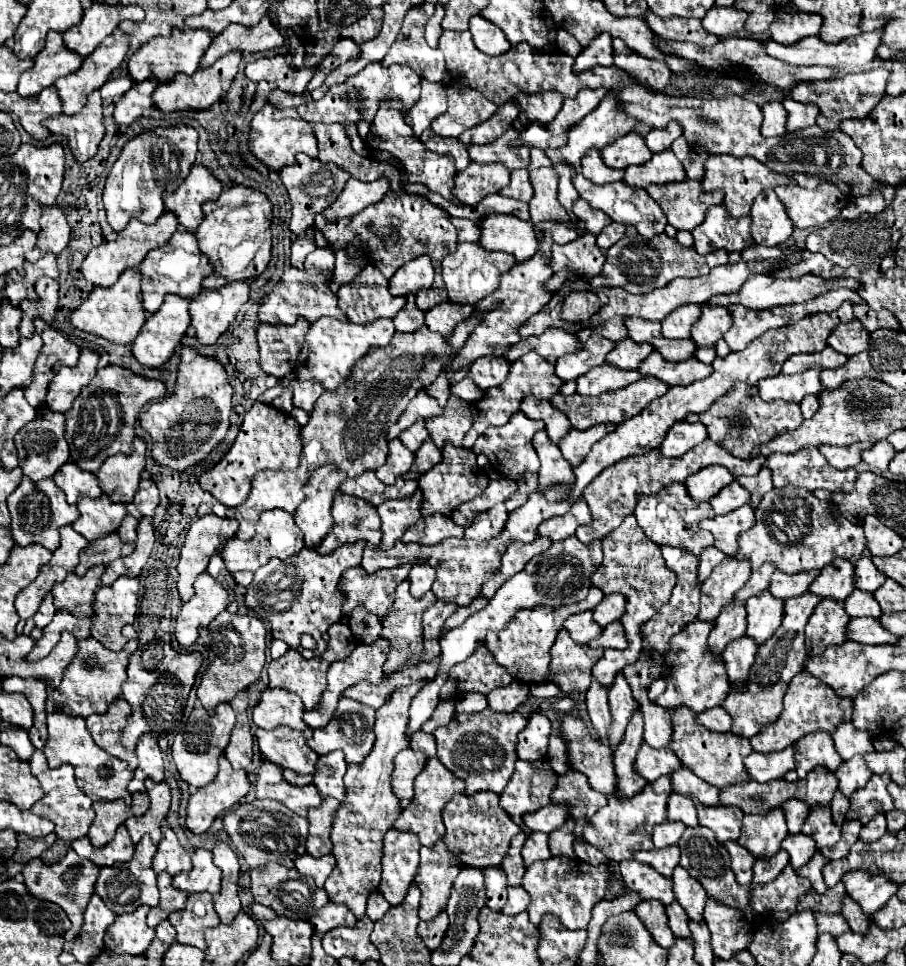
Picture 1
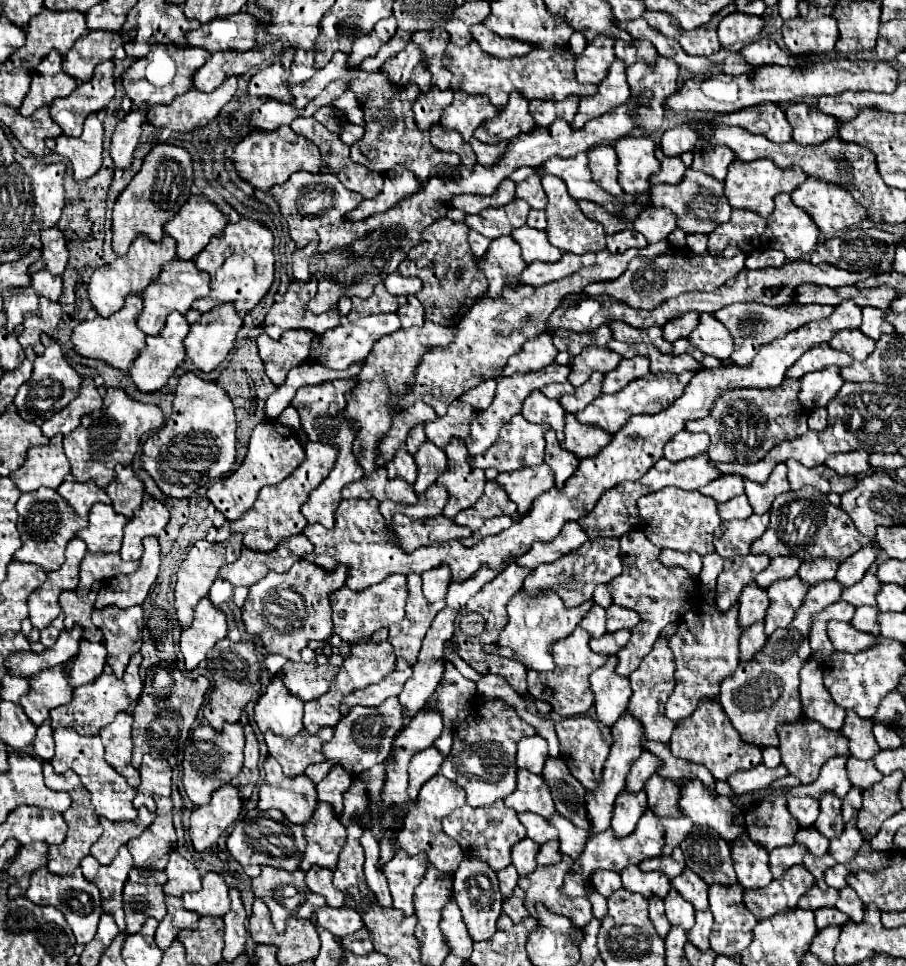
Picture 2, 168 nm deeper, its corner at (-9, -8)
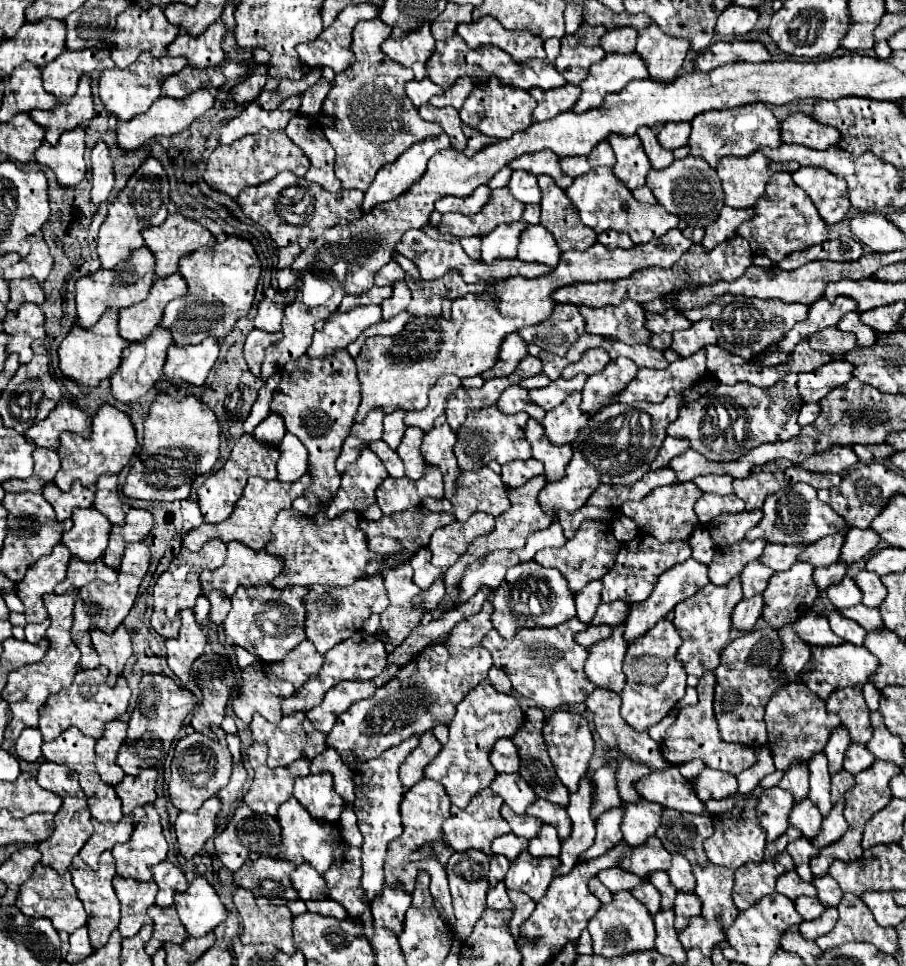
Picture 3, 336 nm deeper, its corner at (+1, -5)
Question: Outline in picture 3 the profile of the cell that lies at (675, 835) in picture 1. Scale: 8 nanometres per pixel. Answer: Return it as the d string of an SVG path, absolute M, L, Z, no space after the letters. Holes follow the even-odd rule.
M644 798L640 804L626 804L622 800L622 834L628 844L636 846L642 844L648 836L654 836L656 828L660 826L660 816L662 816L662 806L660 804L646 802Z

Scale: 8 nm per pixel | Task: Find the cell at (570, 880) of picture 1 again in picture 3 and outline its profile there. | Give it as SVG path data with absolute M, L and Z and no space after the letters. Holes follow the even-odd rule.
M524 850L510 864L504 884L508 890L526 892L534 902L538 902L552 882L558 864L558 858L534 858L528 850Z

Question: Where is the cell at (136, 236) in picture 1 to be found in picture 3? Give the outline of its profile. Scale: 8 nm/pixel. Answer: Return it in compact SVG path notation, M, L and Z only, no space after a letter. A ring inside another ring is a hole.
M142 246L138 252L132 252L132 256L128 260L120 262L114 270L100 268L96 274L82 276L76 282L76 312L78 312L76 324L80 328L88 330L90 326L94 326L98 322L98 318L108 308L122 310L122 308L128 308L128 306L142 302L148 296L152 284L154 284L154 256L146 246Z

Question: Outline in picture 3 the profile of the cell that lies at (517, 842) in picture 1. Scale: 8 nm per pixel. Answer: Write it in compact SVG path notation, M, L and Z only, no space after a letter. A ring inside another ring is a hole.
M512 832L504 834L504 836L496 838L496 840L492 840L492 852L506 856L510 862L516 860L516 856L520 854L520 850L524 850L526 846L528 846L528 840L516 836Z

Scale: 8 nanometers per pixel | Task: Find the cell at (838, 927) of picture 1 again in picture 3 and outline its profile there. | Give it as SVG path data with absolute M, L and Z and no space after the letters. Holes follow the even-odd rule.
M798 896L798 900L794 904L796 904L796 910L800 912L800 916L804 920L814 920L826 908L818 898L810 898L810 896Z

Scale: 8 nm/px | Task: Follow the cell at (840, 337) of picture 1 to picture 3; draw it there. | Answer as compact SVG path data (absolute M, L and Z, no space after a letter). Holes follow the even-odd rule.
M836 326L832 328L826 328L826 330L820 330L816 332L816 336L810 336L808 338L810 346L818 352L828 352L832 354L834 350L852 350L856 346L856 338L850 334L850 332L842 332L838 330Z

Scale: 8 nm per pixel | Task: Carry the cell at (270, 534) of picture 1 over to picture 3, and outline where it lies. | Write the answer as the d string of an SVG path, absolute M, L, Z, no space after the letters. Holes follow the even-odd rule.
M228 542L226 548L228 548L228 556L226 556L224 564L222 564L220 568L216 568L216 570L204 570L204 572L200 574L202 594L208 594L208 592L212 592L212 590L220 590L220 592L224 592L224 596L232 598L238 586L242 586L242 588L252 588L252 586L270 584L270 582L280 574L280 570L282 570L282 566L280 566L282 560L276 558L276 556L266 554L264 550L260 550L260 552L250 550L248 546L244 546L244 544L240 544L240 542Z

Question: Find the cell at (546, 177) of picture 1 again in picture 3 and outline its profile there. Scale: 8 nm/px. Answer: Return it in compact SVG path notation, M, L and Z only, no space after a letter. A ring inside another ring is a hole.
M538 176L542 190L542 218L540 224L554 234L560 250L584 250L596 242L596 232L580 224L580 216L562 188L556 188L550 176Z

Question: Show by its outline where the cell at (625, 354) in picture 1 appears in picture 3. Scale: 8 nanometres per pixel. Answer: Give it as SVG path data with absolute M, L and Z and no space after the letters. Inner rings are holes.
M616 358L606 364L606 368L598 374L592 374L582 388L582 402L580 408L584 414L596 414L626 388L628 382L636 376L636 364L628 358Z

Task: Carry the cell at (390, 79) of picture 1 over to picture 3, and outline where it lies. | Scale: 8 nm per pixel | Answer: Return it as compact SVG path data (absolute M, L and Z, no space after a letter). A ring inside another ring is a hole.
M424 24L420 30L410 32L400 40L388 38L382 44L384 54L388 54L388 58L394 62L412 68L416 80L426 78L426 62L428 56L432 56L432 48L434 48L434 38L430 34L430 24Z

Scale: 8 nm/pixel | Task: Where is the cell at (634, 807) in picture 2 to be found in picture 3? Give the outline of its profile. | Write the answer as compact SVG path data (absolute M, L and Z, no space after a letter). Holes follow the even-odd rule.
M612 808L600 816L600 820L596 822L596 840L594 840L592 848L588 848L588 852L584 852L584 856L580 856L580 862L604 856L604 852L608 852L608 848L614 848L616 844L620 844L620 840L622 840L620 820L622 820L620 808Z

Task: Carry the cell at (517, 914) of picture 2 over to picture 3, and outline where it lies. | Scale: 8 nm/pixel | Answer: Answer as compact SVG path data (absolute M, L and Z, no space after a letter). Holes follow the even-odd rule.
M504 882L502 884L496 884L488 890L488 898L486 898L486 906L488 908L494 908L494 910L502 910L502 908L512 908L512 902L506 894L506 888L504 888Z

